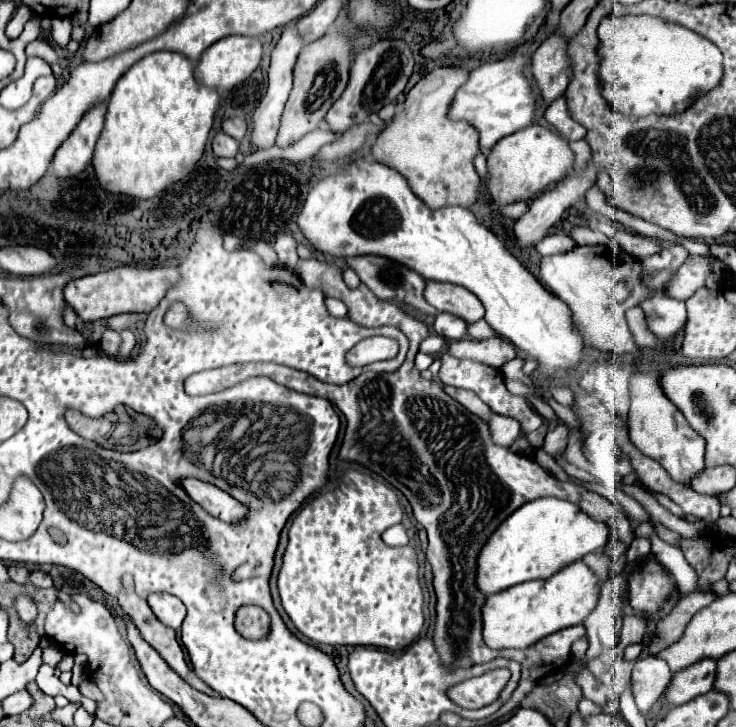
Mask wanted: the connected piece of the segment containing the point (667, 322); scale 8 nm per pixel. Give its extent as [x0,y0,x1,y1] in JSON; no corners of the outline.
[640,293,686,339]

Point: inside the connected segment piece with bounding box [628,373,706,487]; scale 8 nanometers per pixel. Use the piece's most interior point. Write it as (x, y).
(657, 428)

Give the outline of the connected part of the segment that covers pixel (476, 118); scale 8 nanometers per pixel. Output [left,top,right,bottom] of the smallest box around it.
[450,55,536,155]

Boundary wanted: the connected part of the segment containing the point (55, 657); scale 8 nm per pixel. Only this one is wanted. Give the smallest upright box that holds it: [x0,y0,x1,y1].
[42,643,66,667]

